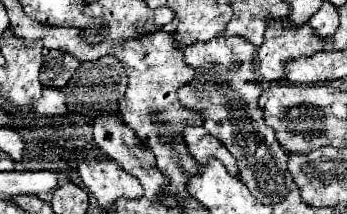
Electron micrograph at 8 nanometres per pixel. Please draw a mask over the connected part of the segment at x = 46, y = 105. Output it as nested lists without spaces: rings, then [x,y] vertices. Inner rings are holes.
[[[45,87],[43,95],[39,99],[33,101],[33,109],[37,115],[45,115],[45,117],[53,117],[53,115],[67,115],[69,109],[65,105],[65,95],[61,89],[53,89],[53,87]]]

